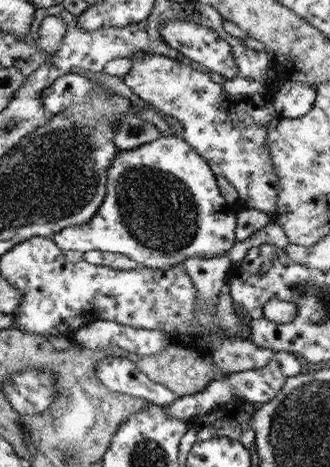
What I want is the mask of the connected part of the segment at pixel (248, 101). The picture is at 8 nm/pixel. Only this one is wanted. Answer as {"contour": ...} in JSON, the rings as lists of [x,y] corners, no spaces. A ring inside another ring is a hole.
{"contour":[[[134,52],[124,84],[146,101],[150,108],[168,114],[182,123],[182,139],[202,156],[217,176],[223,176],[238,192],[248,209],[272,216],[278,209],[278,176],[266,148],[268,123],[278,116],[266,94],[230,95],[204,72],[152,52]]]}

